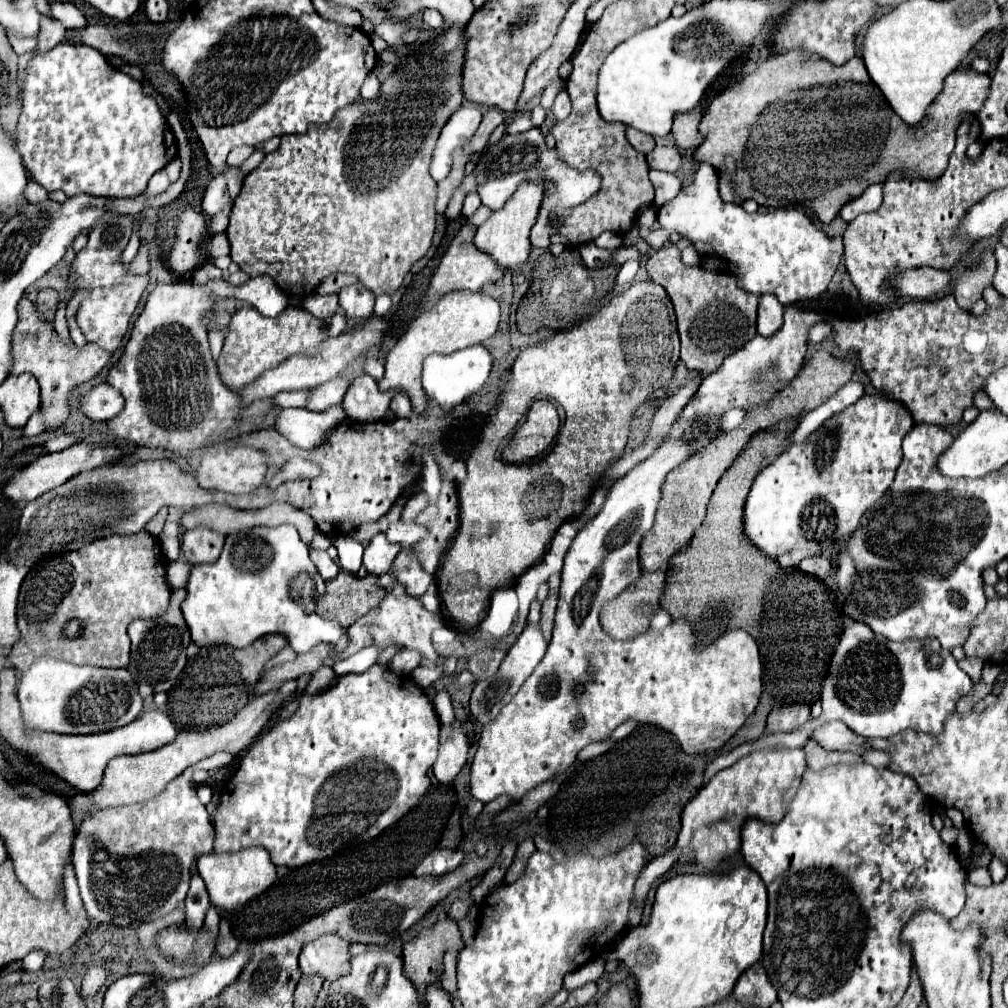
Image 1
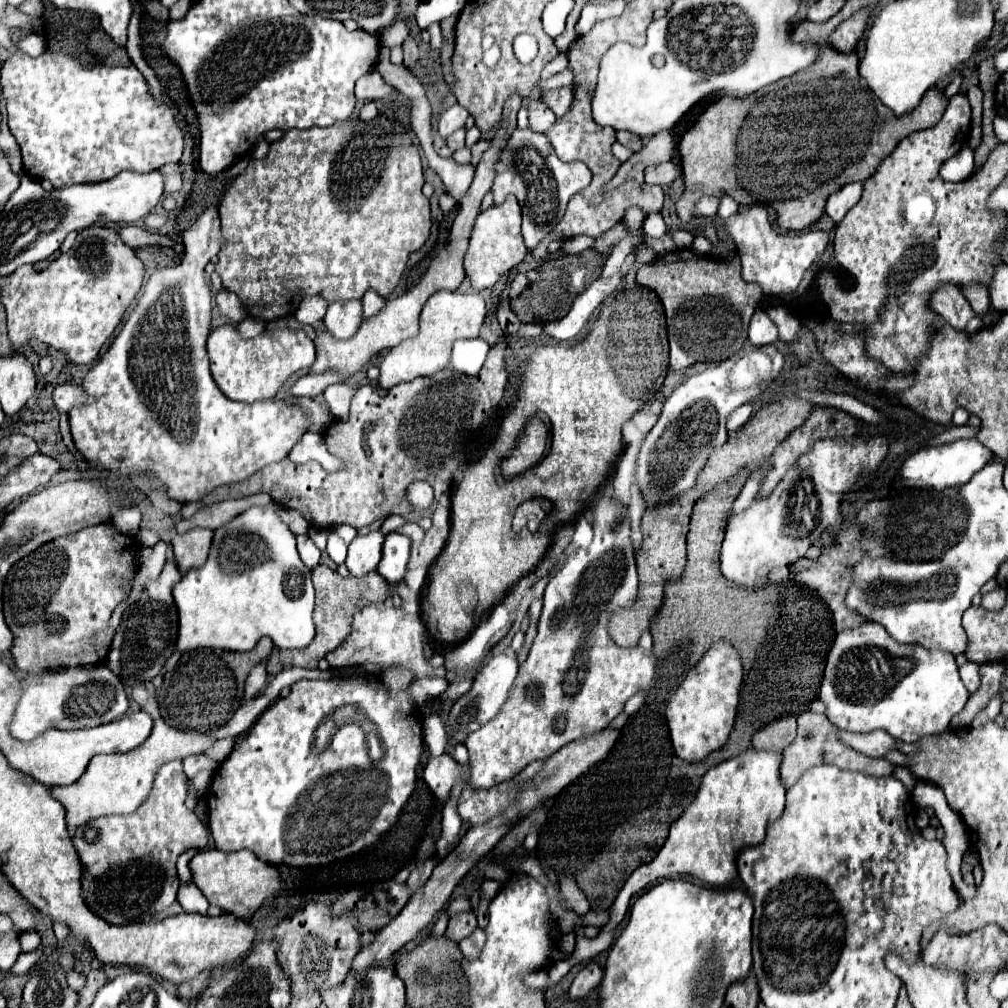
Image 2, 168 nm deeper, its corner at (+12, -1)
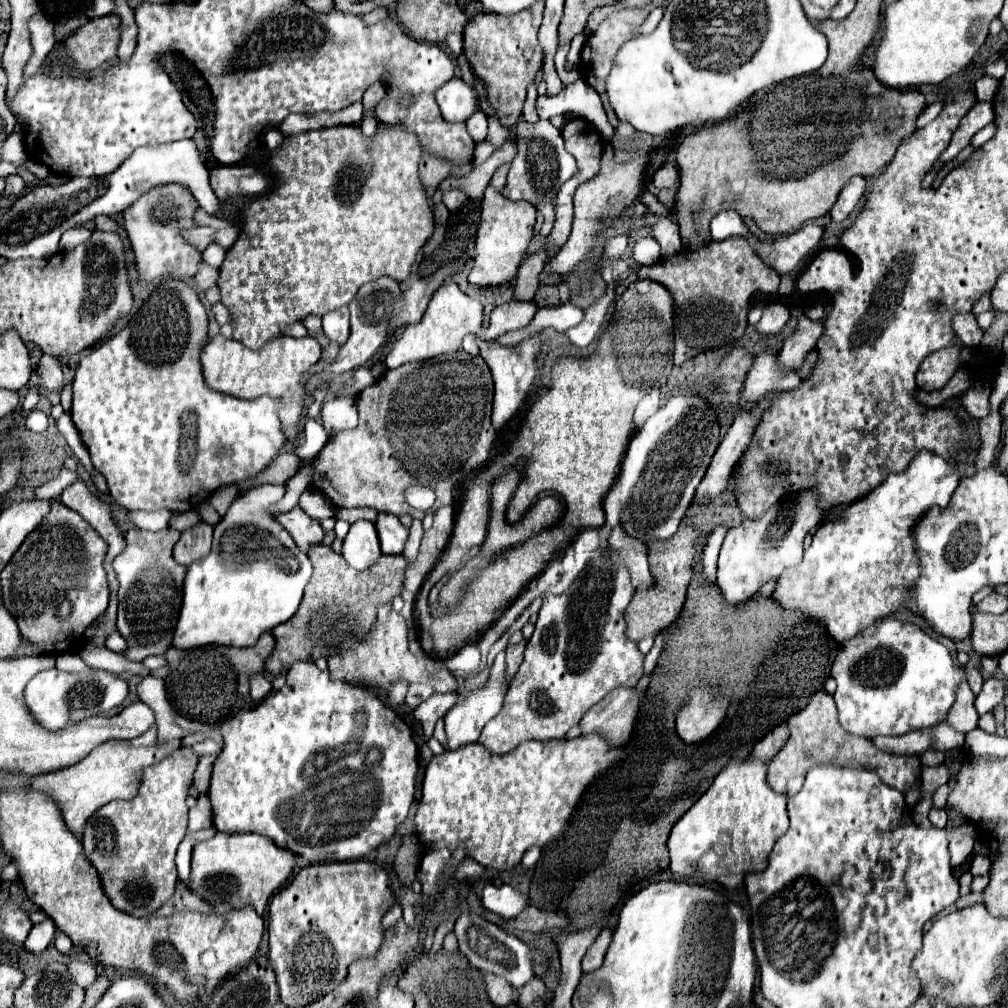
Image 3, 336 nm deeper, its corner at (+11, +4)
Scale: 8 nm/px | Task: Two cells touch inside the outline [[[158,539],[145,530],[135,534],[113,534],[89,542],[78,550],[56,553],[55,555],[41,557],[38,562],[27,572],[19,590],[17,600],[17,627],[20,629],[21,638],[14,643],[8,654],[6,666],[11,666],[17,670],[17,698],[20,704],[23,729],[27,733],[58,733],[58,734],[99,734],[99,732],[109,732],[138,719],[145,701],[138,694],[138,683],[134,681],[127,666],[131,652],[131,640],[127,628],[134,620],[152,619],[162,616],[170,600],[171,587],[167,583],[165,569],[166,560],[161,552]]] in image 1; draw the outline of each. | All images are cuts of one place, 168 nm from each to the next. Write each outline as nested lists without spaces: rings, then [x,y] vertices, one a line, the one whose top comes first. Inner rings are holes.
[[[141,530],[141,532],[135,534],[113,534],[102,537],[89,542],[89,544],[82,546],[78,550],[56,553],[55,555],[50,554],[50,556],[41,557],[38,562],[33,563],[22,582],[17,600],[17,627],[20,629],[21,638],[6,652],[8,654],[8,662],[5,662],[6,666],[15,668],[20,675],[25,670],[30,669],[30,666],[38,657],[54,657],[54,659],[62,659],[65,662],[79,665],[113,669],[127,668],[131,652],[131,640],[127,631],[129,624],[139,618],[152,619],[162,616],[170,600],[171,587],[167,583],[165,575],[167,563],[160,549],[158,539],[147,531]]]
[[[38,657],[30,669],[18,676],[17,698],[20,704],[23,729],[27,733],[99,734],[109,732],[138,719],[145,701],[138,694],[138,683],[127,668],[101,668],[65,662],[54,657]]]

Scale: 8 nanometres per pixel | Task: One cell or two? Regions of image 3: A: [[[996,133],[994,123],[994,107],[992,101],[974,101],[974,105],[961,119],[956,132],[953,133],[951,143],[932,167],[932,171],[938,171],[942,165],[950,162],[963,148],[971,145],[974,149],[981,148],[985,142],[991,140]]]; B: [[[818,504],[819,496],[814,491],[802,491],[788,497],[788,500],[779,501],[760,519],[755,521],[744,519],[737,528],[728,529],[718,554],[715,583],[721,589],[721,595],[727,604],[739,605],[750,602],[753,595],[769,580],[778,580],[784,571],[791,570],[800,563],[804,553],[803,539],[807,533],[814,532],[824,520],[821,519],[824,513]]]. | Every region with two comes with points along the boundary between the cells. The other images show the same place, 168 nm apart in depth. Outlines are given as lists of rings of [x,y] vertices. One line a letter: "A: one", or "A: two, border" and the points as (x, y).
A: two, border (993, 123), (984, 125), (969, 140), (970, 144)
B: one

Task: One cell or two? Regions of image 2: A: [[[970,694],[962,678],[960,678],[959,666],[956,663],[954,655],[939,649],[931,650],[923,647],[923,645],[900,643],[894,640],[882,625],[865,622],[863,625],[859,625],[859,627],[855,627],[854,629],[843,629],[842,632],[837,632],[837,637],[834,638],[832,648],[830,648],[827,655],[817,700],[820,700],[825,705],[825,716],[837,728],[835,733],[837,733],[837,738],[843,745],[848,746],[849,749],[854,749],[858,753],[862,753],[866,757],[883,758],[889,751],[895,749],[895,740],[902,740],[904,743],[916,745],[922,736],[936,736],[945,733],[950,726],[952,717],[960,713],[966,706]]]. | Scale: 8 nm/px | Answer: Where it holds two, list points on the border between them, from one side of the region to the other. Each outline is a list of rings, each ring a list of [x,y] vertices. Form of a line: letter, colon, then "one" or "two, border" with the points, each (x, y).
A: two, border (837, 728), (844, 728), (854, 732), (872, 732), (877, 729), (883, 729), (895, 739)

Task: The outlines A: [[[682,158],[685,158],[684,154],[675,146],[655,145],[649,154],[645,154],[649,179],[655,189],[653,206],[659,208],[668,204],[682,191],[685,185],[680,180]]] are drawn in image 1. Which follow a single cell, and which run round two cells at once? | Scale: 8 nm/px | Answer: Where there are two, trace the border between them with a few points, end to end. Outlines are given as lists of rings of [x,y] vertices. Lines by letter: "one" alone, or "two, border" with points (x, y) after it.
A: two, border (649, 168), (652, 167), (679, 174)

